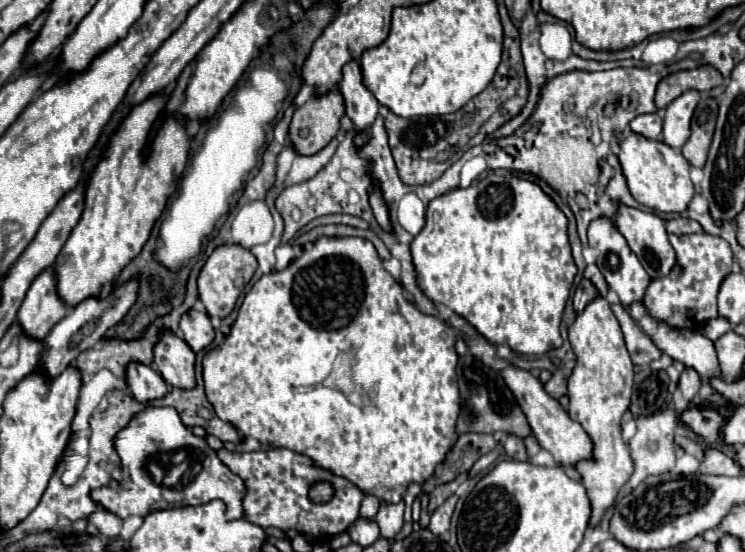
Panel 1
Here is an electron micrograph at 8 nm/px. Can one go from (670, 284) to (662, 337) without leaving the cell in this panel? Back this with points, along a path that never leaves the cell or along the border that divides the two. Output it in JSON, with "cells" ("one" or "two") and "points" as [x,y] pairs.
{"cells":"two","points":[[643,302],[646,314],[653,318],[654,322],[669,326],[672,330],[700,330]]}

